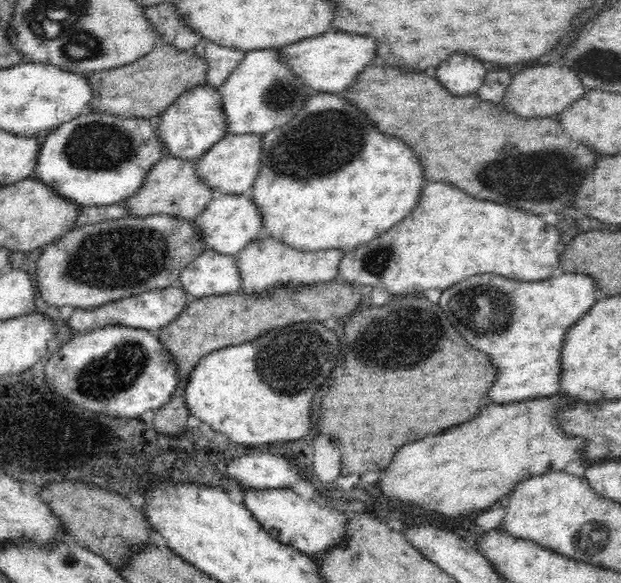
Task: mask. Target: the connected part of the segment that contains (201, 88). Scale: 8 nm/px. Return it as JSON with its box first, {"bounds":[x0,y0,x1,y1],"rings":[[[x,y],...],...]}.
{"bounds":[156,82,228,159],"rings":[[[207,82],[183,93],[156,120],[168,156],[182,159],[201,159],[216,142],[228,135],[227,117],[222,110],[222,95]]]}

